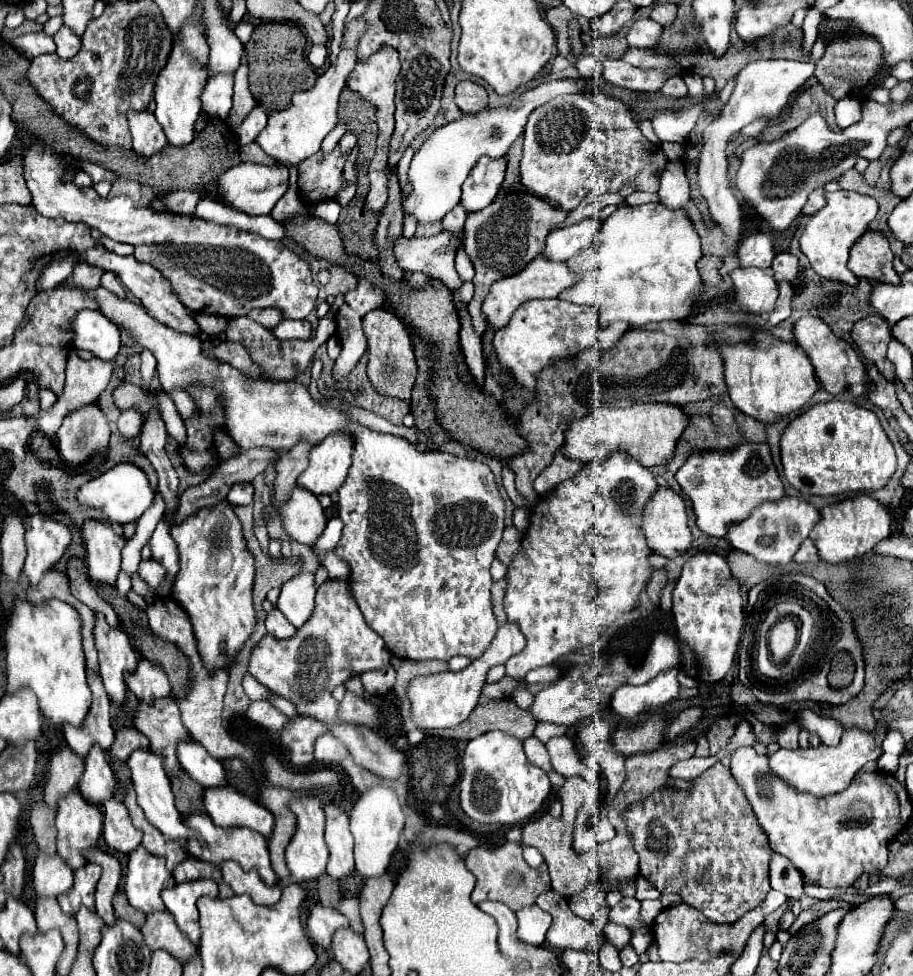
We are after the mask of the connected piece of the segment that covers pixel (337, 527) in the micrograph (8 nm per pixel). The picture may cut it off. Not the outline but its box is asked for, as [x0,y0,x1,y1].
[312,518,342,566]

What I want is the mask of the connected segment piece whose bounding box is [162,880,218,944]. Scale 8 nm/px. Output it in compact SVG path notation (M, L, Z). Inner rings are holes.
M200 880L200 882L176 884L174 888L168 888L162 894L166 910L174 916L180 932L184 932L192 944L198 944L198 938L200 938L196 902L206 894L210 898L218 898L216 882Z

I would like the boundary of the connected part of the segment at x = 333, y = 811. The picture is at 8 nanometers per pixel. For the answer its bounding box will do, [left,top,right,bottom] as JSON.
[324,804,354,880]

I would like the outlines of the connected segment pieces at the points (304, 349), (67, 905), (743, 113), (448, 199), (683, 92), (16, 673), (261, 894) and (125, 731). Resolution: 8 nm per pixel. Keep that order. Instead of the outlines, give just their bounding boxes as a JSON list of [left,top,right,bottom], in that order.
[[226,312,336,380],[58,864,102,916],[698,60,814,244],[400,80,578,224],[662,78,688,98],[6,600,90,728],[218,862,280,906],[110,728,150,762]]

